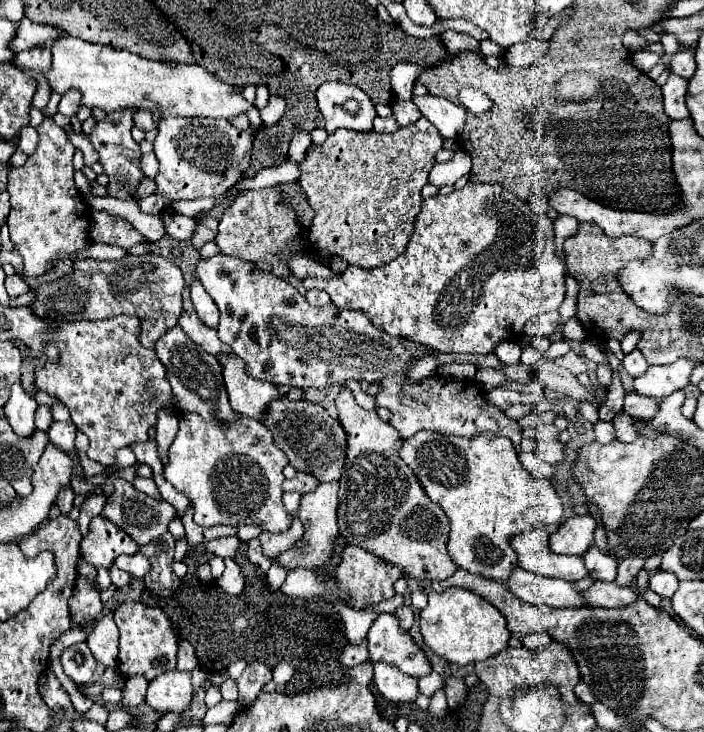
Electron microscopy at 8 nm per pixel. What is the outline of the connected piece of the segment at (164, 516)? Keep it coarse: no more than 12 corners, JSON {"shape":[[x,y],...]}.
{"shape":[[115,477],[101,517],[137,545],[161,537],[175,507]]}

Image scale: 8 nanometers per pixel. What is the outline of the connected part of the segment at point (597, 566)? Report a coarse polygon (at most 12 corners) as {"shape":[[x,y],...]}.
{"shape":[[591,545],[585,567],[593,579],[615,581],[617,561]]}

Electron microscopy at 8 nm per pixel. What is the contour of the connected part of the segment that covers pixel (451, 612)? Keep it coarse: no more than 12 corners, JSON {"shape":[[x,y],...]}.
{"shape":[[449,587],[429,593],[423,641],[457,665],[505,651],[499,611]]}

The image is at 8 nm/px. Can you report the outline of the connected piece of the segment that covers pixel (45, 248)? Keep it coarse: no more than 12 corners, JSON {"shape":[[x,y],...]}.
{"shape":[[45,119],[9,169],[7,217],[23,275],[91,245],[75,147]]}

